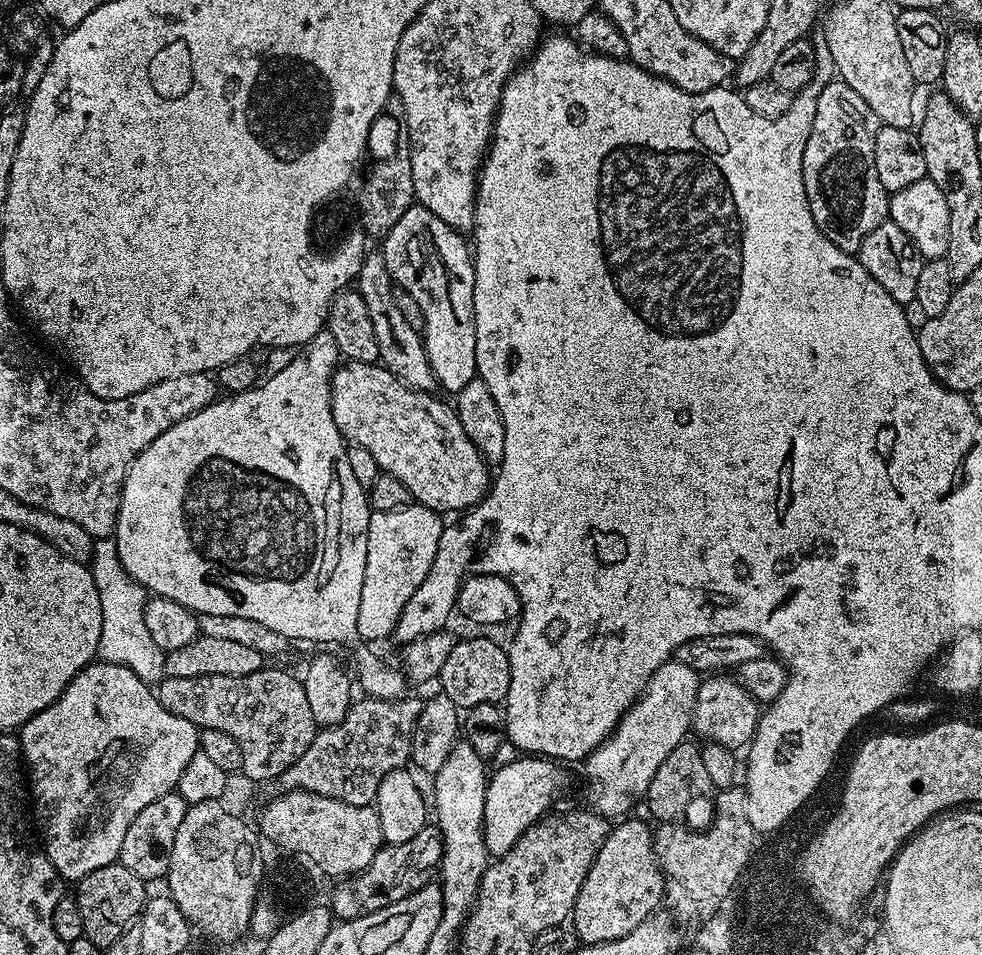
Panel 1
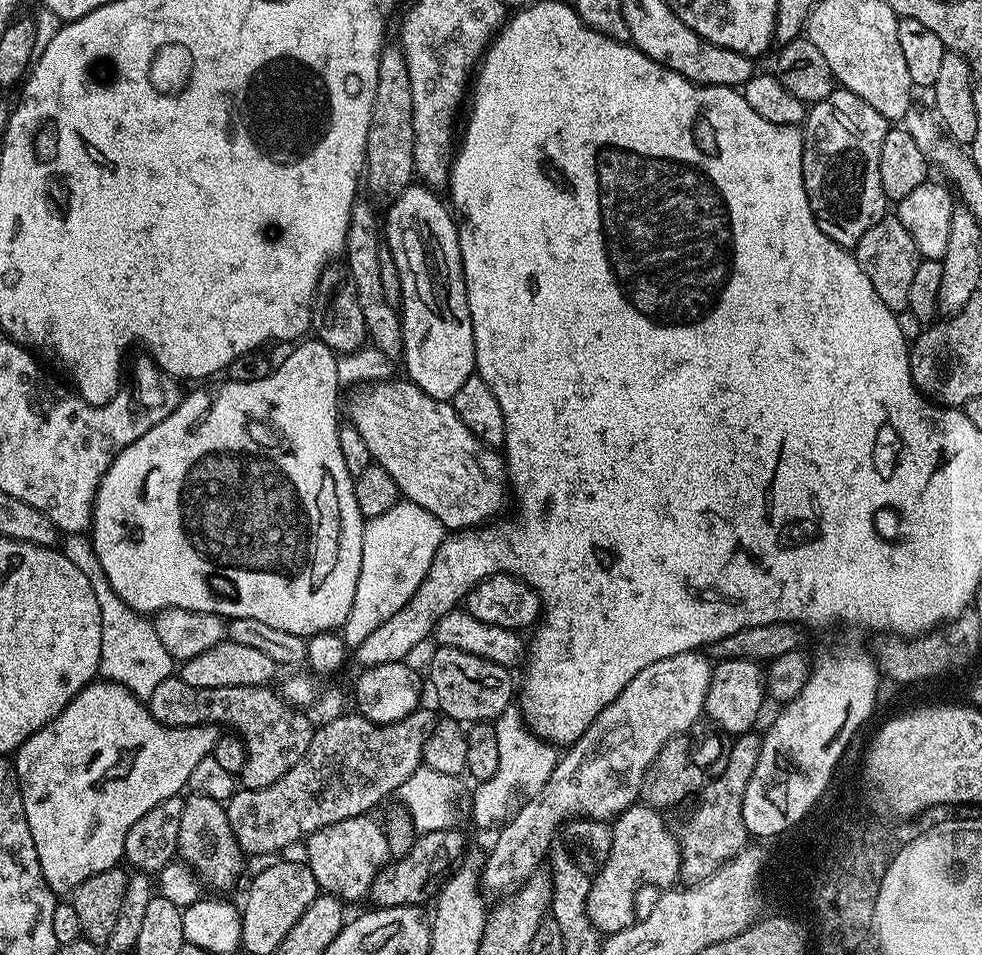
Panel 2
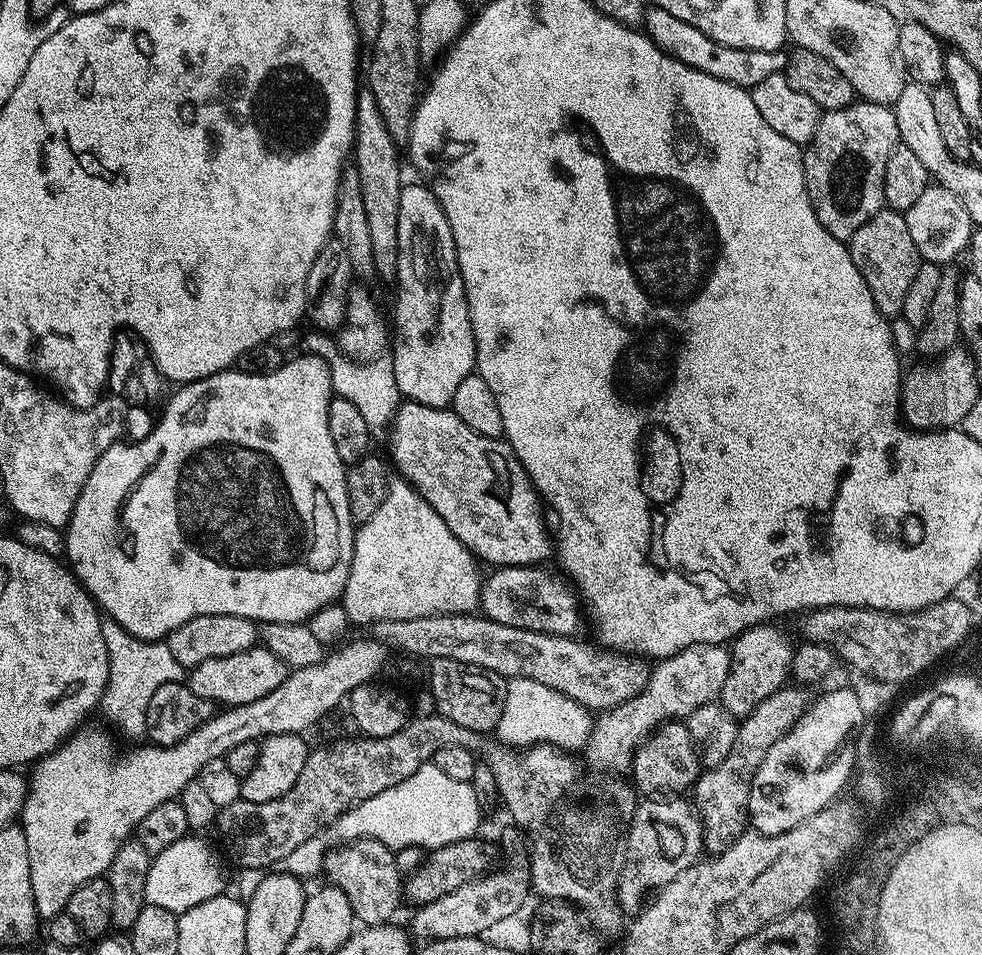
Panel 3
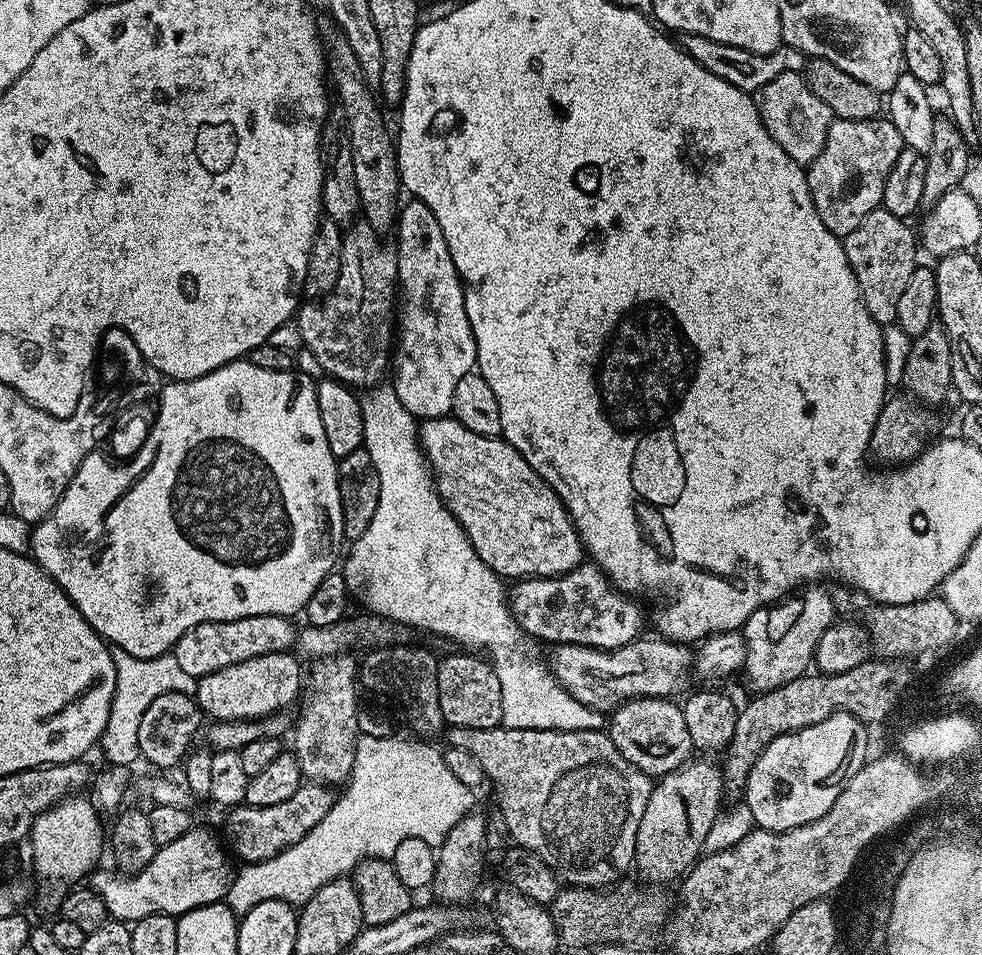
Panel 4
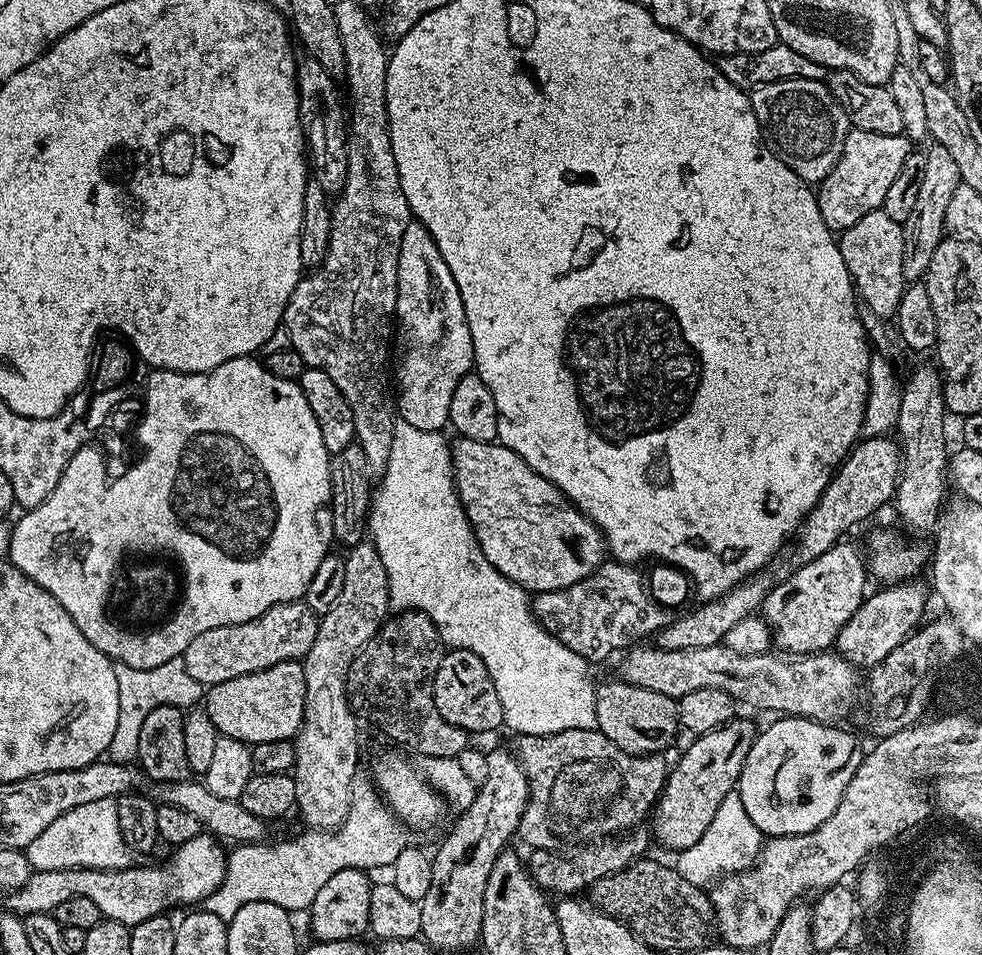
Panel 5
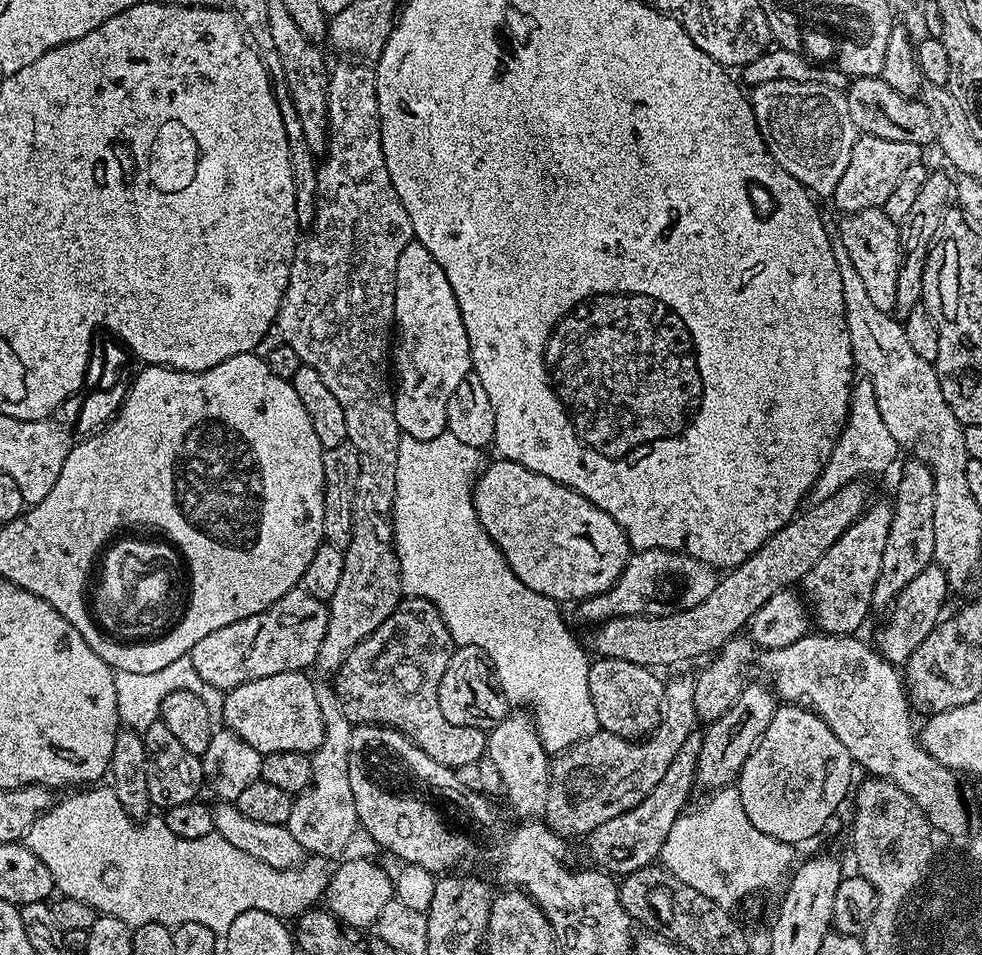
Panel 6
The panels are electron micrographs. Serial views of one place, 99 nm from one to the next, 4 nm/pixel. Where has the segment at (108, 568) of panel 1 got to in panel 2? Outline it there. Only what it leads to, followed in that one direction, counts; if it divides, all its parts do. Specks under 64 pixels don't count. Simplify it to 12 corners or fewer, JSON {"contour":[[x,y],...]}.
{"contour":[[74,532],[62,551],[102,610],[99,675],[147,701],[174,661]]}

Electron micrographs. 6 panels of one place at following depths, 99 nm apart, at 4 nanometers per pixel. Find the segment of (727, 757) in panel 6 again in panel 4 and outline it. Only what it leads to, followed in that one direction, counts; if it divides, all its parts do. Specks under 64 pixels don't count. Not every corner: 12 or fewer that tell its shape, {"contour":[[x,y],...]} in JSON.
{"contour":[[693,758],[655,781],[635,871],[683,877],[722,811],[719,763]]}

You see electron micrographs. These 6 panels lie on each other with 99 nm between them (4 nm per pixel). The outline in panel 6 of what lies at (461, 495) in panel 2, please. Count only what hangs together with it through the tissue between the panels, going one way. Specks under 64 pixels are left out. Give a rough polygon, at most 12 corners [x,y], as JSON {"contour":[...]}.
{"contour":[[496,458],[476,516],[530,590],[602,594],[622,526],[585,496]]}

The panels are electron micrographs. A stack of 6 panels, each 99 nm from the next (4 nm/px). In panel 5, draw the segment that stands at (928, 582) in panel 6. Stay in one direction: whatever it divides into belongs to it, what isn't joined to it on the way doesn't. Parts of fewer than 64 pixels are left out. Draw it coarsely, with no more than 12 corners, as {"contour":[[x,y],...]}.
{"contour":[[884,586],[842,626],[835,651],[870,670],[921,627],[930,592]]}

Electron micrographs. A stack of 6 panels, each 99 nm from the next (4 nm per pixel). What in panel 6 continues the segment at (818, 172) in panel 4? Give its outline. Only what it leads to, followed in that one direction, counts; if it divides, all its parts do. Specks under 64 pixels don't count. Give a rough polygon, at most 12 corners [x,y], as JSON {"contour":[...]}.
{"contour":[[857,135],[831,203],[883,208],[921,145]]}

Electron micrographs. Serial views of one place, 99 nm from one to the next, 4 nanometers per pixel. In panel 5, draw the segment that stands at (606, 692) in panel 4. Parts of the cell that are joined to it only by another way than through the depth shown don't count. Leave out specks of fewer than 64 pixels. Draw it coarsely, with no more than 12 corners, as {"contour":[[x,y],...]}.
{"contour":[[633,646],[619,675],[679,698],[833,726],[862,676],[835,650],[804,656]]}

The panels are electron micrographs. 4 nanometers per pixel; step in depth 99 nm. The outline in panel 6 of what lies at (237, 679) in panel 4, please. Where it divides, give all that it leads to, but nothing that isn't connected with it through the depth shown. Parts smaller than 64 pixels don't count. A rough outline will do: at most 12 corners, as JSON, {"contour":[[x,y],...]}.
{"contour":[[304,670],[227,689],[223,727],[262,754],[316,752]]}

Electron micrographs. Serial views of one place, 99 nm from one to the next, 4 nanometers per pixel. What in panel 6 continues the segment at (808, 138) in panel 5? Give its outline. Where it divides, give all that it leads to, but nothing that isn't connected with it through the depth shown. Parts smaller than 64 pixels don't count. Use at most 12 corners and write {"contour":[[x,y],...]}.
{"contour":[[762,82],[770,154],[830,198],[858,129],[839,88]]}

